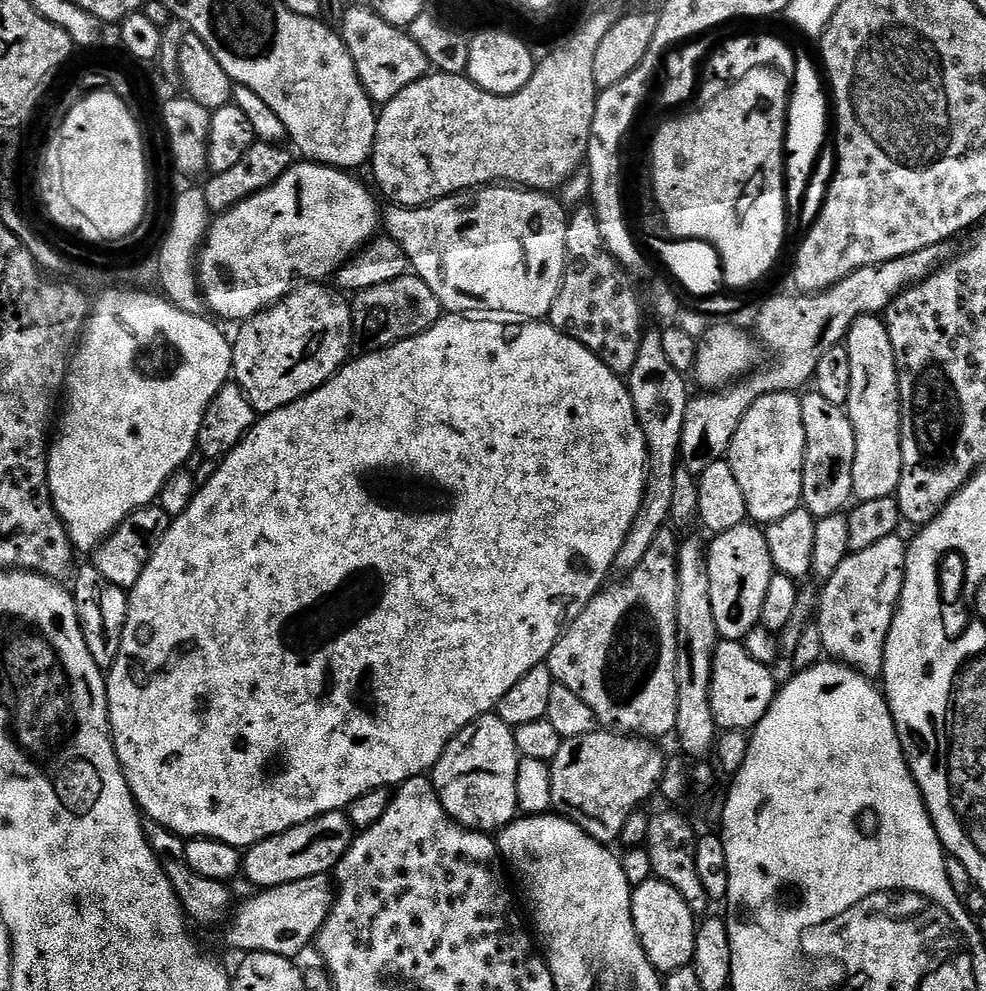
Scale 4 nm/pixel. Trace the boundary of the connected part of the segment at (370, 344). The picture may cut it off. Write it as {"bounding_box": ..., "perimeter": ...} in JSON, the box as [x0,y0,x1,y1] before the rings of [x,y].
{"bounding_box":[350,274,442,353],"perimeter":[[[405,274],[399,276],[397,280],[382,282],[378,286],[367,288],[365,292],[359,293],[351,301],[350,307],[352,310],[352,338],[355,347],[364,348],[360,350],[365,353],[379,352],[382,348],[391,348],[393,344],[414,338],[435,324],[442,315],[442,309],[434,290],[430,290],[430,286],[426,286],[426,282],[422,282],[415,274]]]}

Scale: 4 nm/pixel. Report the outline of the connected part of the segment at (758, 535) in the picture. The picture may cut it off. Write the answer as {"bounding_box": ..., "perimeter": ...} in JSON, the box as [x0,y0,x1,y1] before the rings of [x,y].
{"bounding_box":[706,522,774,642],"perimeter":[[[752,522],[734,526],[734,530],[711,539],[712,545],[706,548],[706,569],[716,631],[725,640],[740,642],[760,623],[767,587],[774,575],[770,550],[764,532]]]}

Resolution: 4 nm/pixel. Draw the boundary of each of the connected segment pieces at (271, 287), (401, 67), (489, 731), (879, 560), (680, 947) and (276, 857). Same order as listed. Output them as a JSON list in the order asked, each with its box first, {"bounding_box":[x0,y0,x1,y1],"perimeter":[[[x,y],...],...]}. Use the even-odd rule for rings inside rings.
[{"bounding_box":[198,162,378,322],"perimeter":[[[300,162],[304,164],[294,163],[286,167],[280,177],[268,188],[255,192],[253,196],[247,196],[240,204],[236,204],[233,208],[229,208],[226,212],[221,212],[211,221],[210,227],[206,233],[206,239],[198,252],[198,283],[202,289],[203,299],[221,316],[224,320],[236,320],[235,322],[243,322],[256,315],[258,312],[264,311],[266,308],[272,307],[278,300],[283,300],[293,287],[295,276],[304,276],[300,278],[324,278],[333,270],[345,263],[363,245],[365,242],[371,241],[378,232],[378,208],[376,212],[376,204],[372,201],[372,196],[355,180],[355,175],[349,174],[347,171],[339,168],[329,168],[326,164],[318,164],[315,162]]]},{"bounding_box":[344,7,429,105],"perimeter":[[[371,7],[350,9],[344,16],[344,32],[346,47],[358,69],[360,84],[373,105],[389,104],[394,97],[402,94],[402,90],[406,90],[406,86],[429,75],[426,54],[422,54],[407,31],[386,23]]]},{"bounding_box":[430,714,521,834],"perimeter":[[[495,714],[478,717],[470,722],[451,742],[444,747],[440,761],[432,767],[430,783],[444,807],[444,813],[461,828],[485,834],[499,833],[500,829],[517,819],[518,809],[515,796],[515,778],[518,774],[521,757],[516,751],[513,729],[502,722]]]},{"bounding_box":[818,535,906,678],"perimeter":[[[899,535],[891,536],[890,538],[882,538],[882,542],[876,543],[875,546],[870,546],[867,550],[861,552],[853,552],[845,557],[840,566],[838,566],[834,575],[826,580],[820,593],[820,603],[818,605],[818,624],[820,620],[820,644],[829,652],[833,661],[839,662],[857,672],[862,676],[876,678],[881,675],[884,667],[884,647],[888,641],[888,631],[892,625],[892,620],[896,616],[896,609],[900,602],[900,591],[904,585],[904,562],[906,559],[906,544],[905,541],[900,541]]]},{"bounding_box":[632,878,698,973],"perimeter":[[[659,878],[651,879],[644,880],[632,888],[632,925],[645,958],[652,963],[657,973],[677,972],[678,969],[687,968],[692,964],[692,956],[696,953],[698,920],[692,917],[693,905],[684,899],[684,895],[673,884],[667,884],[665,880]]]},{"bounding_box":[242,811,354,890],"perimeter":[[[343,811],[328,812],[252,845],[242,856],[242,876],[245,876],[256,890],[277,888],[311,876],[324,876],[339,864],[353,839],[354,827],[347,815]]]}]

